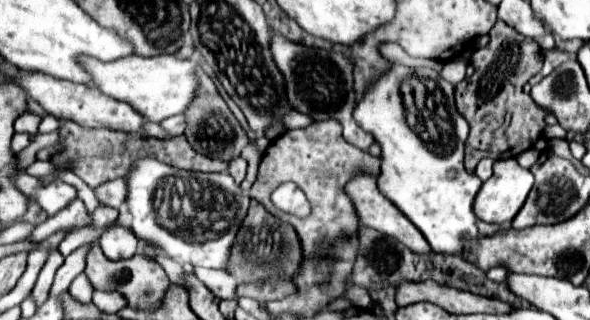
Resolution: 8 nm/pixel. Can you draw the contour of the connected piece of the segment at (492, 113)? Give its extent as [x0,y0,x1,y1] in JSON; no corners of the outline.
[454,21,550,173]

